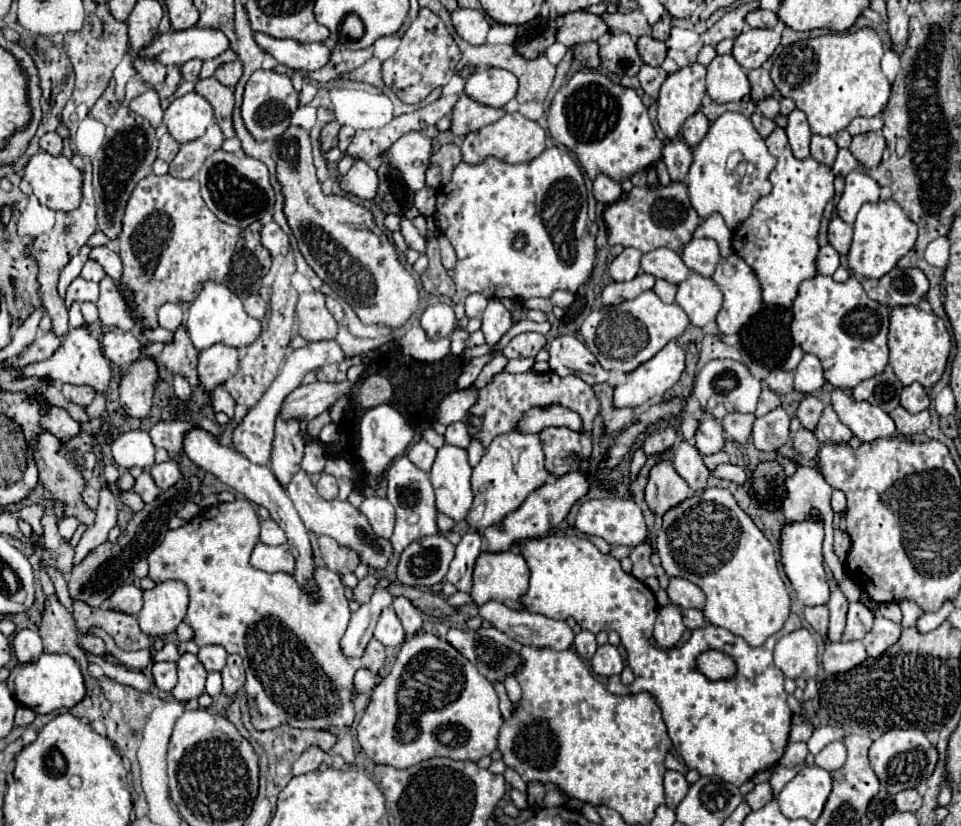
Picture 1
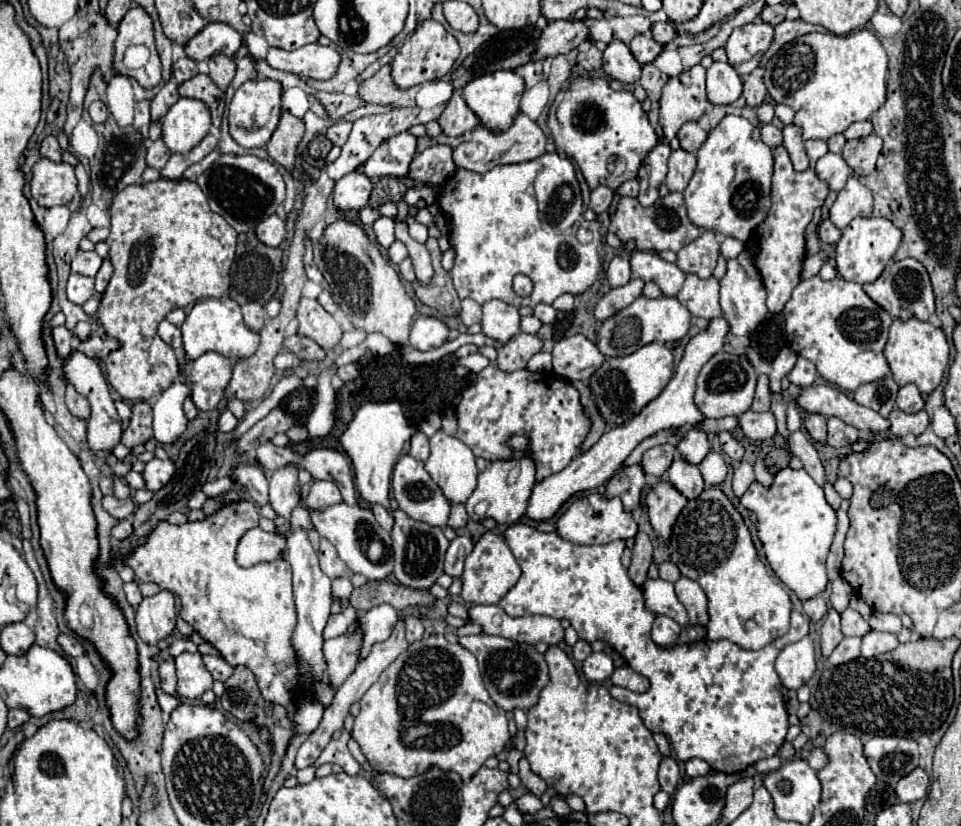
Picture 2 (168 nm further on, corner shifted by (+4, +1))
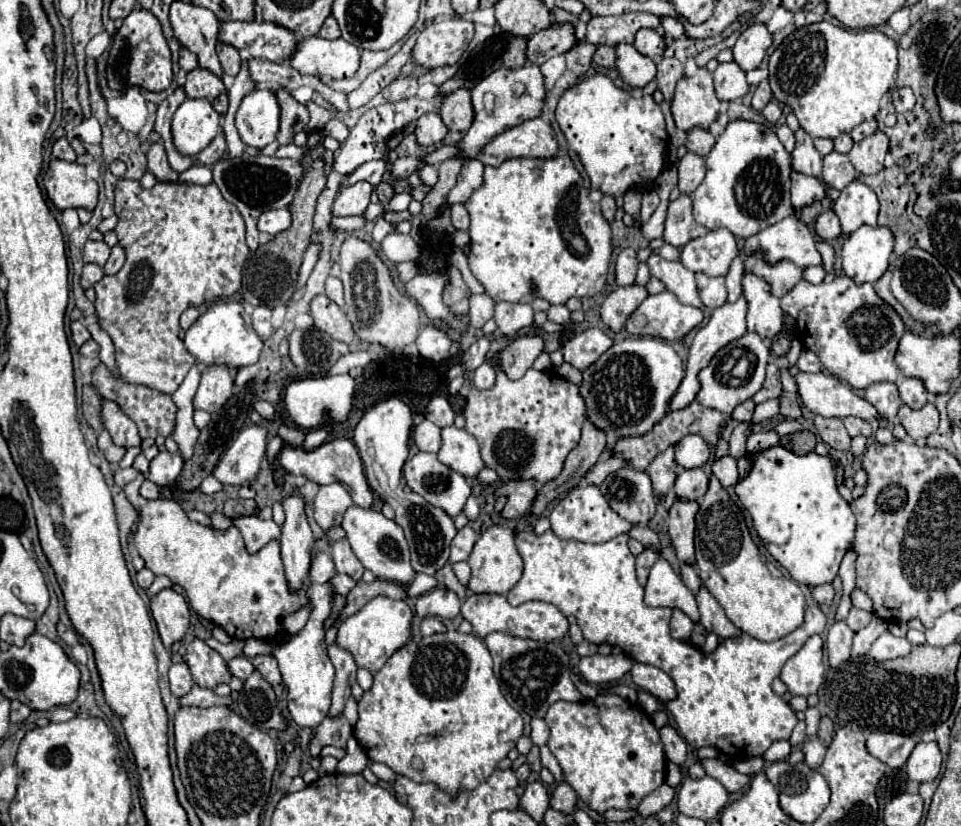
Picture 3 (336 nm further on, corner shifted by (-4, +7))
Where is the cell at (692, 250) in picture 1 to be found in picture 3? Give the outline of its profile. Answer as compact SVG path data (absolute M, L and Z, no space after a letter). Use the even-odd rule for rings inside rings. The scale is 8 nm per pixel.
M715 229L703 237L689 241L681 249L681 263L689 271L703 271L711 277L717 277L727 273L729 263L737 253L735 235L727 229Z

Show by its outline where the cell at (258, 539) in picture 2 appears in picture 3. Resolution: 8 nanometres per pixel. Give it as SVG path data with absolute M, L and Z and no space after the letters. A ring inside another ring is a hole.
M249 515L249 517L237 517L233 521L239 527L239 531L241 531L243 539L245 539L245 547L247 547L249 553L257 553L269 541L275 541L275 539L281 537L281 529L273 519L263 521L259 517Z

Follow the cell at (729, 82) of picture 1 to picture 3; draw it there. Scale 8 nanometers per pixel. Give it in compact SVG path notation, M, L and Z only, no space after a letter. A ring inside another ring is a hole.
M735 61L719 63L713 77L715 77L715 91L721 101L739 99L749 91L745 71Z

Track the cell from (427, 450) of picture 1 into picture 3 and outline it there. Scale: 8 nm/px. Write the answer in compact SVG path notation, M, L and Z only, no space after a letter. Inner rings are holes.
M425 419L413 427L413 441L419 447L419 451L437 453L441 447L441 429Z

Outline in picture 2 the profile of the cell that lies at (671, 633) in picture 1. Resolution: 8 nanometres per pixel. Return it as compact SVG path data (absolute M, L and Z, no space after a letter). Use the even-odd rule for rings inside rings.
M659 615L659 617L655 617L651 637L653 637L653 641L655 641L657 645L667 647L667 645L673 645L673 643L677 641L679 631L681 631L681 627L679 627L671 617Z

